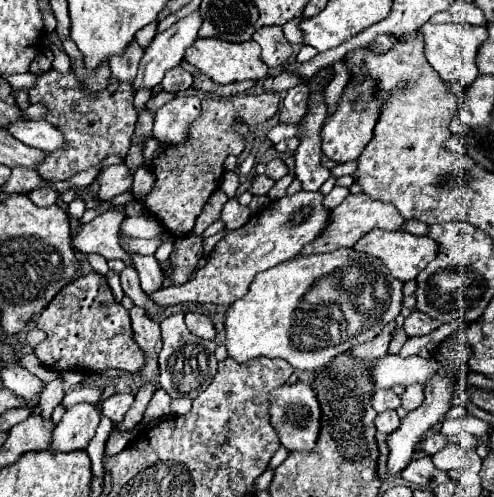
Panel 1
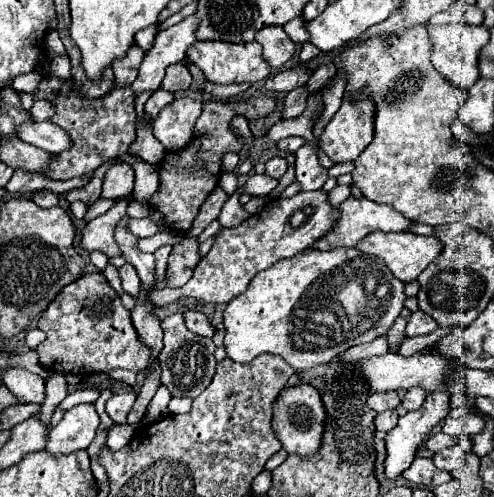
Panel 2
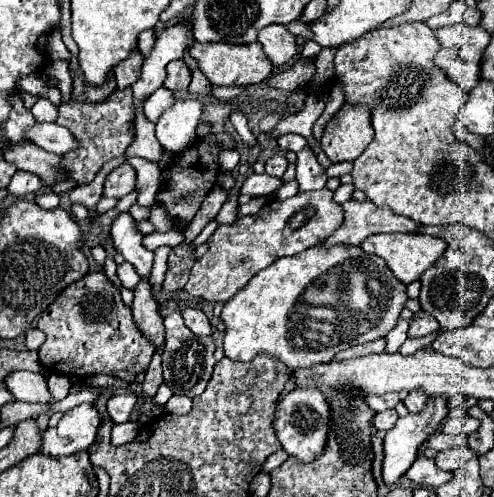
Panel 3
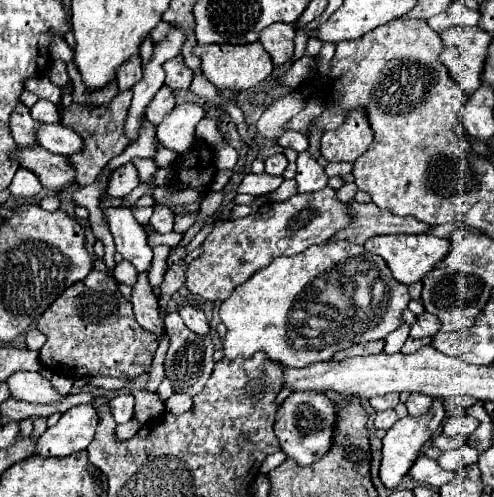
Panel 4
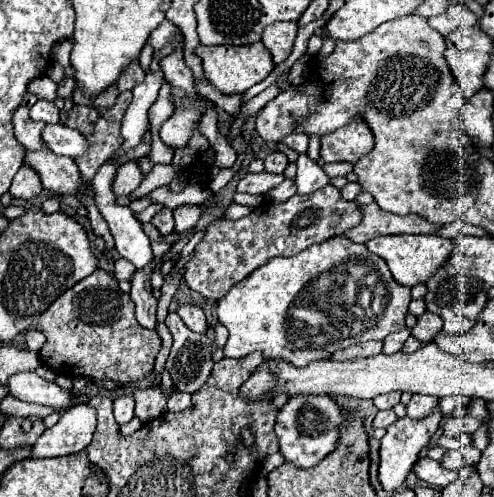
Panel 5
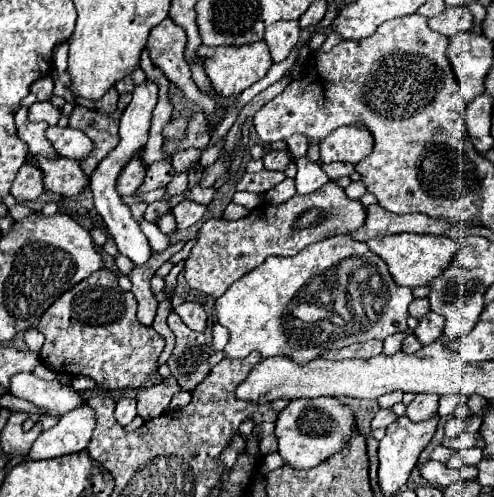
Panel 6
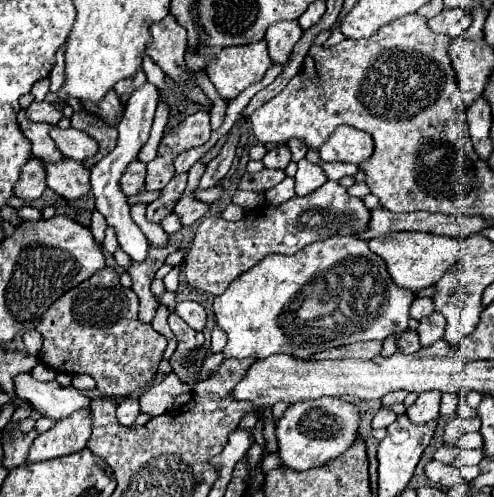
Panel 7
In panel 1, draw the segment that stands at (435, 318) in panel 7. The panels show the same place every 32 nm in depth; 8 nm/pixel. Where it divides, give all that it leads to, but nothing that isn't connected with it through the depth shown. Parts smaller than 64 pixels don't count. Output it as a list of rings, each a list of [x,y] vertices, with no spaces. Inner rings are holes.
[[[414,310],[414,312],[406,318],[406,322],[404,322],[404,330],[406,330],[406,334],[408,334],[410,338],[412,338],[412,336],[430,334],[430,332],[436,330],[438,326],[440,326],[438,320],[430,318],[428,314],[422,314],[422,312],[418,312],[418,310]]]

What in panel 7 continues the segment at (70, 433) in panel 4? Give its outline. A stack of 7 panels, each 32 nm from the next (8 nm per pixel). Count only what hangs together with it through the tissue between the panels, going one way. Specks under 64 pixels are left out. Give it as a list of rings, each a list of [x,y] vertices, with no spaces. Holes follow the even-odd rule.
[[[72,412],[64,420],[56,422],[54,428],[42,432],[30,448],[28,462],[50,460],[66,454],[74,454],[86,448],[88,436],[92,434],[92,412]]]

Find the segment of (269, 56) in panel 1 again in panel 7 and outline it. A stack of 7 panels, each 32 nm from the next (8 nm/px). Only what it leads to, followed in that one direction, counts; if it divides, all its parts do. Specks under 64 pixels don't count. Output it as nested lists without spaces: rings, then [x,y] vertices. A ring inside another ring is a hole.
[[[298,22],[272,24],[264,36],[272,62],[276,62],[276,64],[288,62],[290,52],[294,48],[294,44],[300,40],[300,36],[302,36],[302,28],[298,26]]]

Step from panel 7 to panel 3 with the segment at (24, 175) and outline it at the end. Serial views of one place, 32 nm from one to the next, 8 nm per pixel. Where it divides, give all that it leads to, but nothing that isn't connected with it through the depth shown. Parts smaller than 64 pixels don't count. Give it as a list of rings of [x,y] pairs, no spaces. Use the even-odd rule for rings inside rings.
[[[16,170],[16,174],[12,176],[10,184],[8,184],[8,192],[14,194],[16,198],[28,198],[38,194],[45,184],[32,172],[24,172],[24,170]]]

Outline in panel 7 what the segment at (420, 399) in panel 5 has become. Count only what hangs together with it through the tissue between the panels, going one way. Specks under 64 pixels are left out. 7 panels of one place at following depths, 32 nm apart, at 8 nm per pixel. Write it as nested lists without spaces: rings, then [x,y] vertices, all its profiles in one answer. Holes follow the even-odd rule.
[[[424,392],[418,394],[416,402],[412,406],[408,406],[406,416],[410,418],[410,422],[414,424],[424,424],[430,420],[438,420],[438,408],[440,408],[440,392]]]

